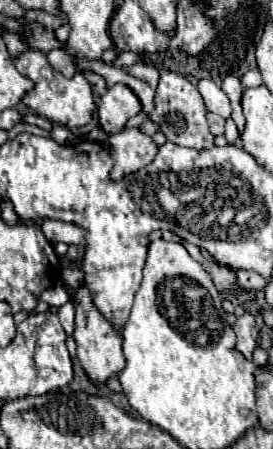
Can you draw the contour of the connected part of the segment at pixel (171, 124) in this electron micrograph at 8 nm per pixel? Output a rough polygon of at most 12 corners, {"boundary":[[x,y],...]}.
{"boundary":[[160,75],[156,109],[168,141],[214,147],[202,95],[186,77]]}

